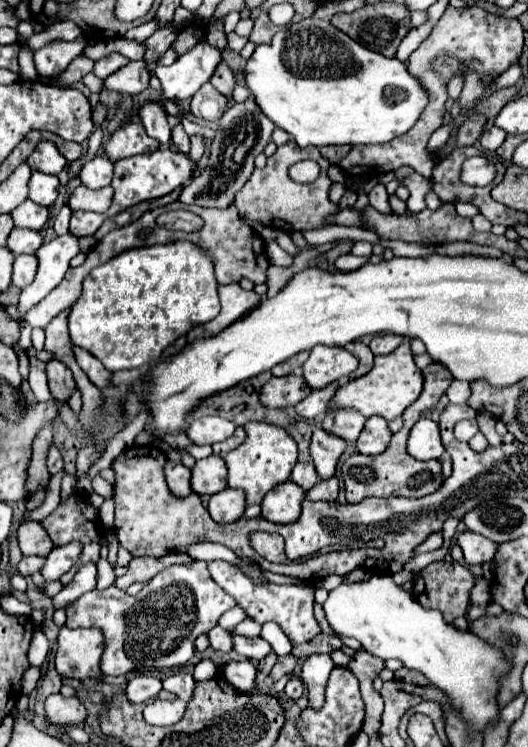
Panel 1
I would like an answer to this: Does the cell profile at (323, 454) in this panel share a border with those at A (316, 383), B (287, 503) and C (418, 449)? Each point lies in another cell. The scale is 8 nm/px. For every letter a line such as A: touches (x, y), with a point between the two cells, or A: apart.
A: apart
B: apart
C: apart

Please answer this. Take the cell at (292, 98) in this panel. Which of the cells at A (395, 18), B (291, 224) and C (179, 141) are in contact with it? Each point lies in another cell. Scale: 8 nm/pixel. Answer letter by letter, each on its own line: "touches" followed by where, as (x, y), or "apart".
A: touches (357, 41)
B: touches (304, 147)
C: apart

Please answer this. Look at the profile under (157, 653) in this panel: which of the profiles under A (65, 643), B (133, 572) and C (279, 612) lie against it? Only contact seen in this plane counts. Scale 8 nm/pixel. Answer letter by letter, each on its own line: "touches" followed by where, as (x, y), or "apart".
A: touches (103, 641)
B: touches (165, 568)
C: touches (220, 585)

